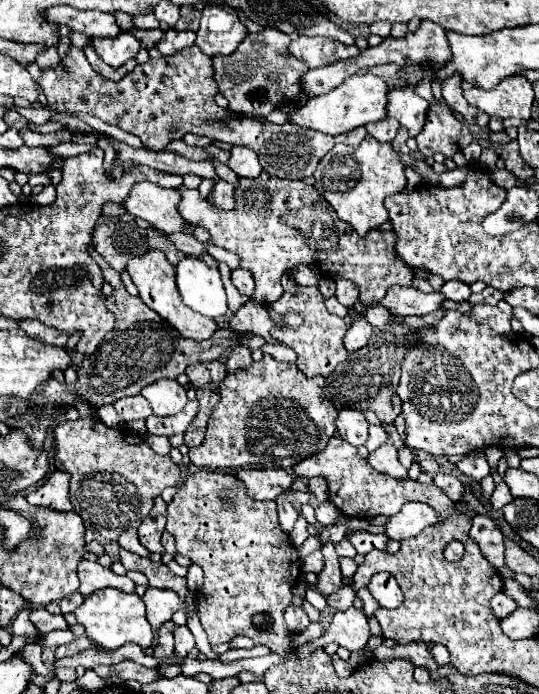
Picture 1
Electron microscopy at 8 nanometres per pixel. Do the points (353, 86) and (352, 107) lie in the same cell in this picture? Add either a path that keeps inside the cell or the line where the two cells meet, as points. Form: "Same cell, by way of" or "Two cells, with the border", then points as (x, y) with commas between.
Same cell, by way of (358, 97)

